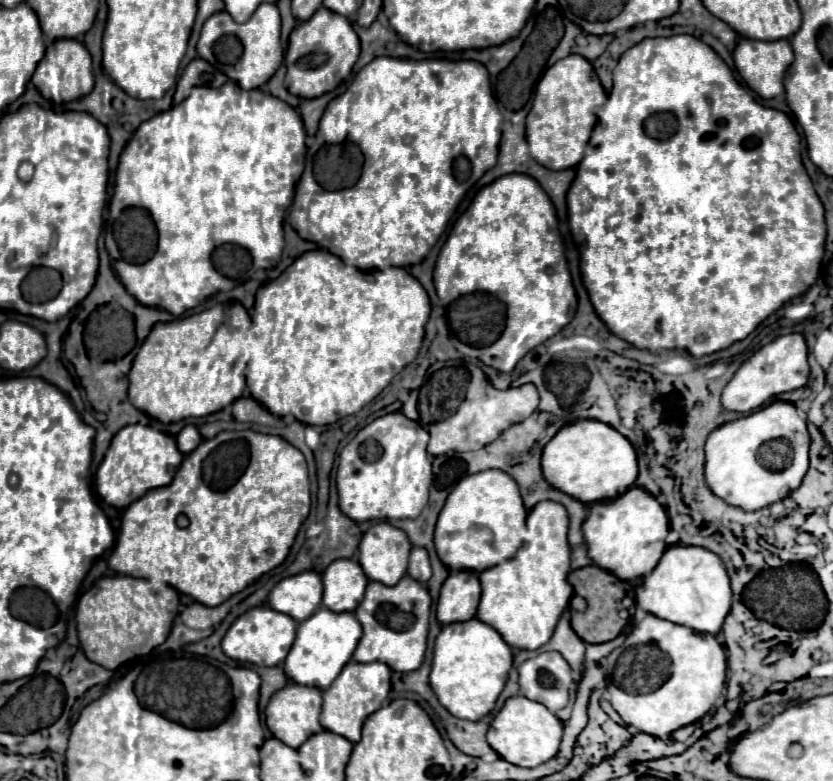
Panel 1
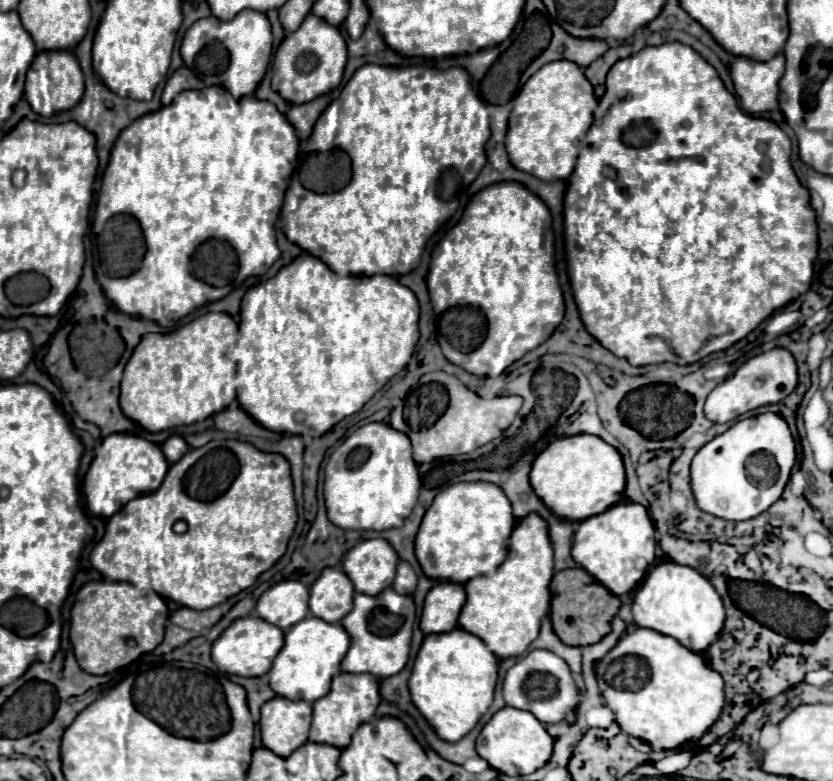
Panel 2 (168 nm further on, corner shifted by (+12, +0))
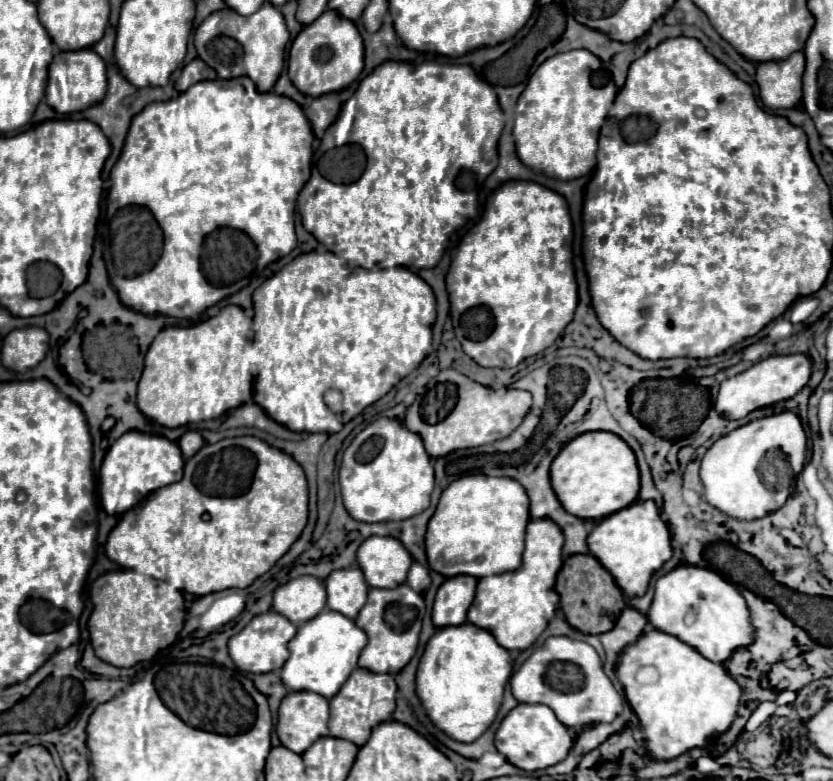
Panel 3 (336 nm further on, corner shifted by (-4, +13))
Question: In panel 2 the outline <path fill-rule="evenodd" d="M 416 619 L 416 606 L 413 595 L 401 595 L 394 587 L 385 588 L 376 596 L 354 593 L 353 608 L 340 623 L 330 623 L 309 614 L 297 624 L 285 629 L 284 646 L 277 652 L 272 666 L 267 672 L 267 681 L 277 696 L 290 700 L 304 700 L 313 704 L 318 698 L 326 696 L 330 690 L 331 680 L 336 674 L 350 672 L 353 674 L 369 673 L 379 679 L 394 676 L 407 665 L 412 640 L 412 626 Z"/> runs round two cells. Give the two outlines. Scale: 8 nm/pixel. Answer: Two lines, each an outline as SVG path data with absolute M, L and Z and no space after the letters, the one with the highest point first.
M394 587L385 588L376 596L355 592L352 611L339 623L352 637L350 649L341 662L341 671L353 674L369 673L379 679L401 672L409 660L415 619L413 595L401 595Z
M309 614L297 624L285 629L284 646L277 652L267 672L267 681L277 696L290 700L304 700L313 704L326 696L331 680L341 671L341 662L348 653L352 637L339 623L330 623Z

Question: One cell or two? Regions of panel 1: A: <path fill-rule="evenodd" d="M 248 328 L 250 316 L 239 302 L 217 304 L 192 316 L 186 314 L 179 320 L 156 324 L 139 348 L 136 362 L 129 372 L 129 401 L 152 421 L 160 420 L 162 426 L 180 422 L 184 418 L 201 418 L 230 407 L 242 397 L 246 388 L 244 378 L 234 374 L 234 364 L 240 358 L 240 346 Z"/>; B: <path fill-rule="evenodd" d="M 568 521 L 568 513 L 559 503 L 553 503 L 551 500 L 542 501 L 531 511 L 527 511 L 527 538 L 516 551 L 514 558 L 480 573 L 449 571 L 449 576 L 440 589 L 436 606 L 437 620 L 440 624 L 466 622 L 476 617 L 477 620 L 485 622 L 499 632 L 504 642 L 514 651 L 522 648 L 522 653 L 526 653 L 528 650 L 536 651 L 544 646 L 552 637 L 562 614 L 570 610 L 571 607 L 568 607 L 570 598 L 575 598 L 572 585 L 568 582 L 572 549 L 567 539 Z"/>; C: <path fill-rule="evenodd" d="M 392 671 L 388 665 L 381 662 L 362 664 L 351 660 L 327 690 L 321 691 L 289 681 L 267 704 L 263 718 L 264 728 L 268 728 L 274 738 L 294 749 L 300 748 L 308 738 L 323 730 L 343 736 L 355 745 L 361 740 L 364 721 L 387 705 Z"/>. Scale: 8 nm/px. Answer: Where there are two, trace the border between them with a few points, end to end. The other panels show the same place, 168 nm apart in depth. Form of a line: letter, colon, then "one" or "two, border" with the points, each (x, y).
A: one
B: two, border (479, 573), (477, 577), (480, 596), (475, 616)
C: two, border (322, 691), (321, 711), (318, 721), (323, 729)

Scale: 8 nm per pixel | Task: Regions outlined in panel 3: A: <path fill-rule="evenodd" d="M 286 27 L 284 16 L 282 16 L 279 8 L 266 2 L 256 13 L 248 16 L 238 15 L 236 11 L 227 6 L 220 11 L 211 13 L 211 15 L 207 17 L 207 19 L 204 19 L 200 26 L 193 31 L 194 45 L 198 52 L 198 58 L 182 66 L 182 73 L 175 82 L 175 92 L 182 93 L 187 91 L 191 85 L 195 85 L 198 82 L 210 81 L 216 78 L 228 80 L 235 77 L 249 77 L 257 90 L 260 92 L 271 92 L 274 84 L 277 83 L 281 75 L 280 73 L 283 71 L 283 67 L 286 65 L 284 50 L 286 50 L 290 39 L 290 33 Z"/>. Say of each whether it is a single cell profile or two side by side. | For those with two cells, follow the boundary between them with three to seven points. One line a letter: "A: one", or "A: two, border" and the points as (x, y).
A: two, border (198, 58), (201, 58), (210, 66), (215, 71), (217, 77)

